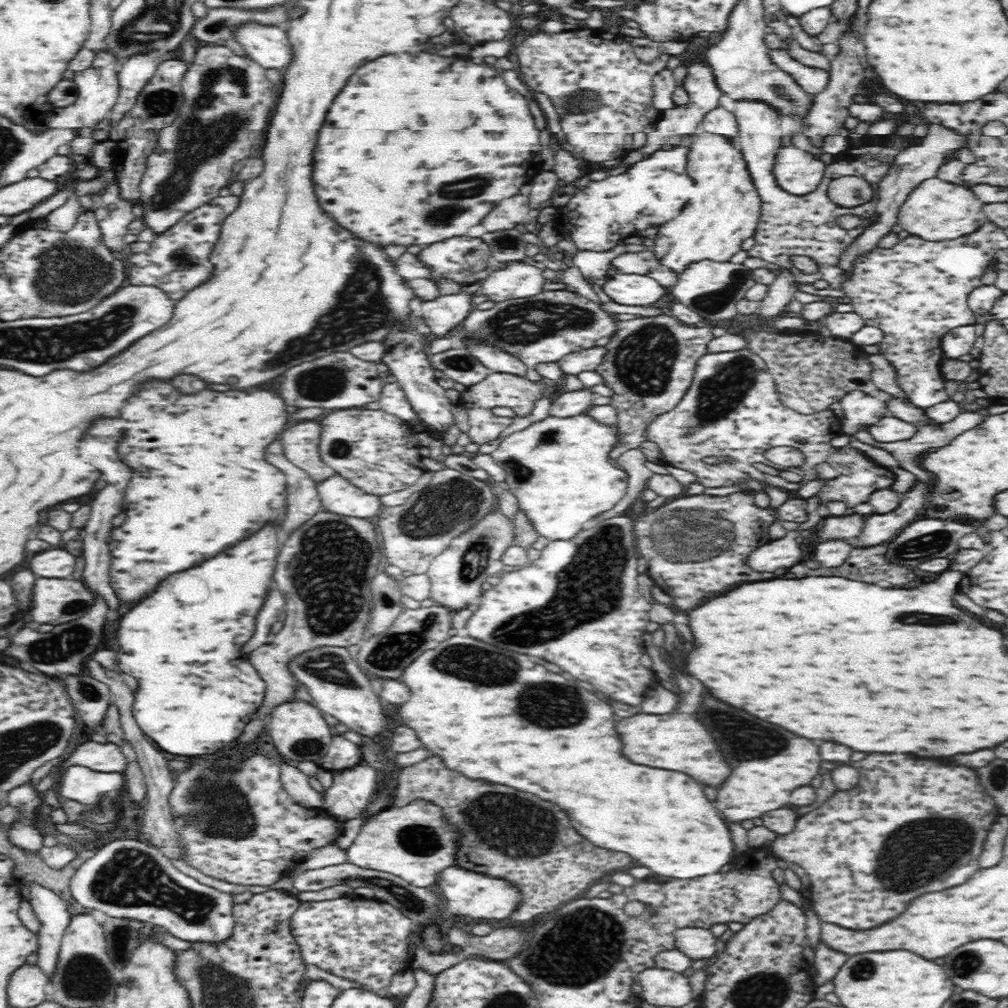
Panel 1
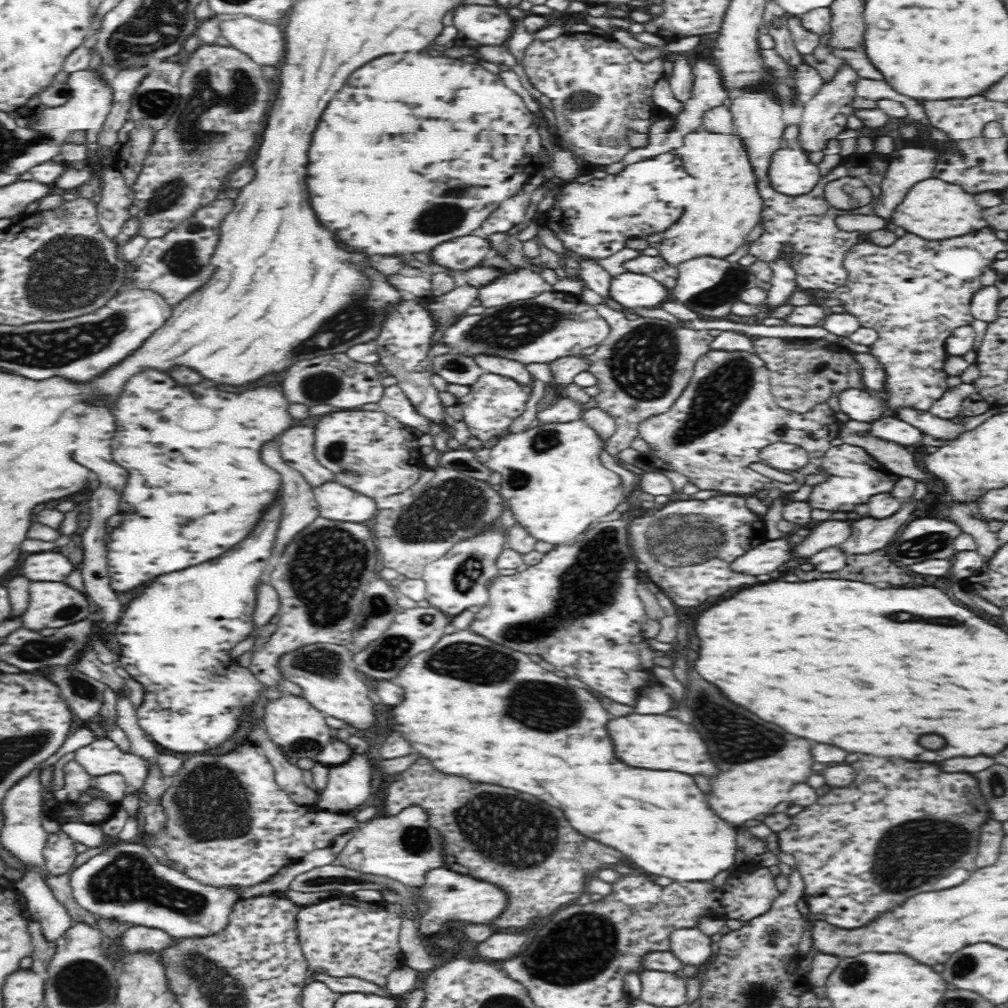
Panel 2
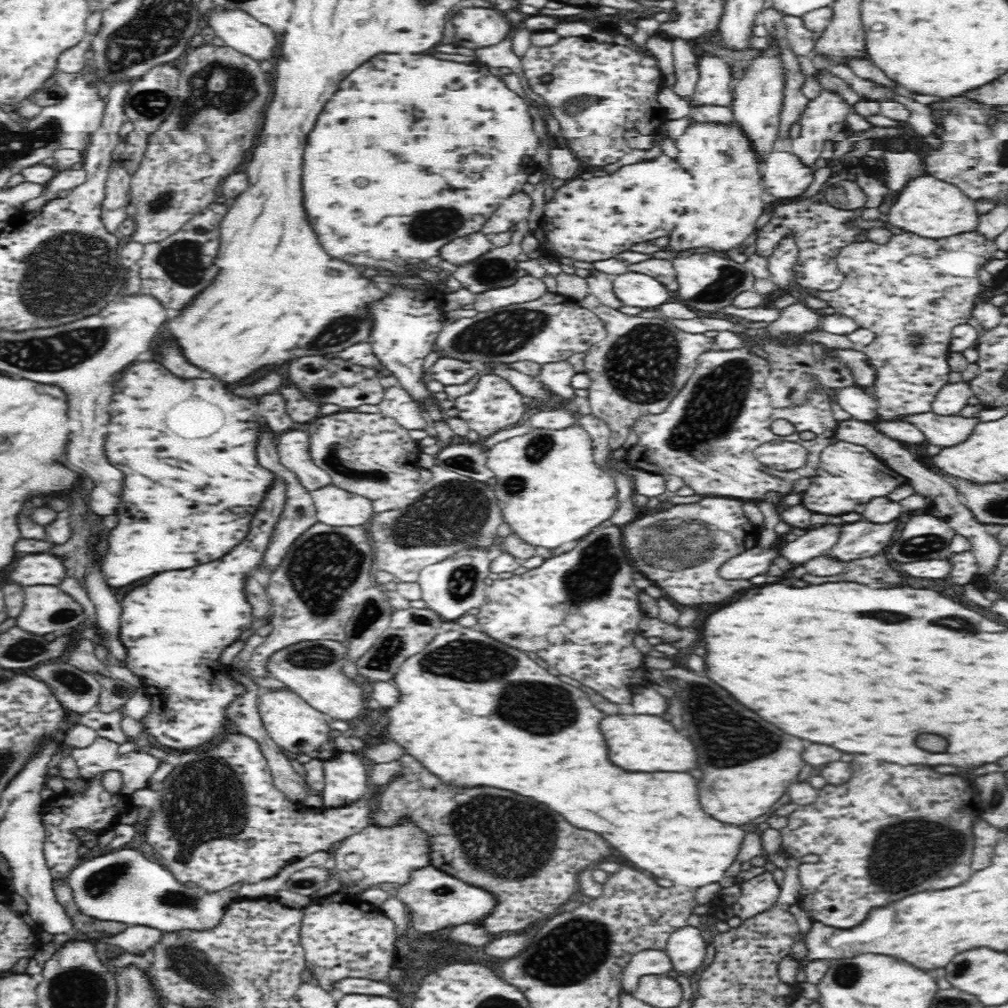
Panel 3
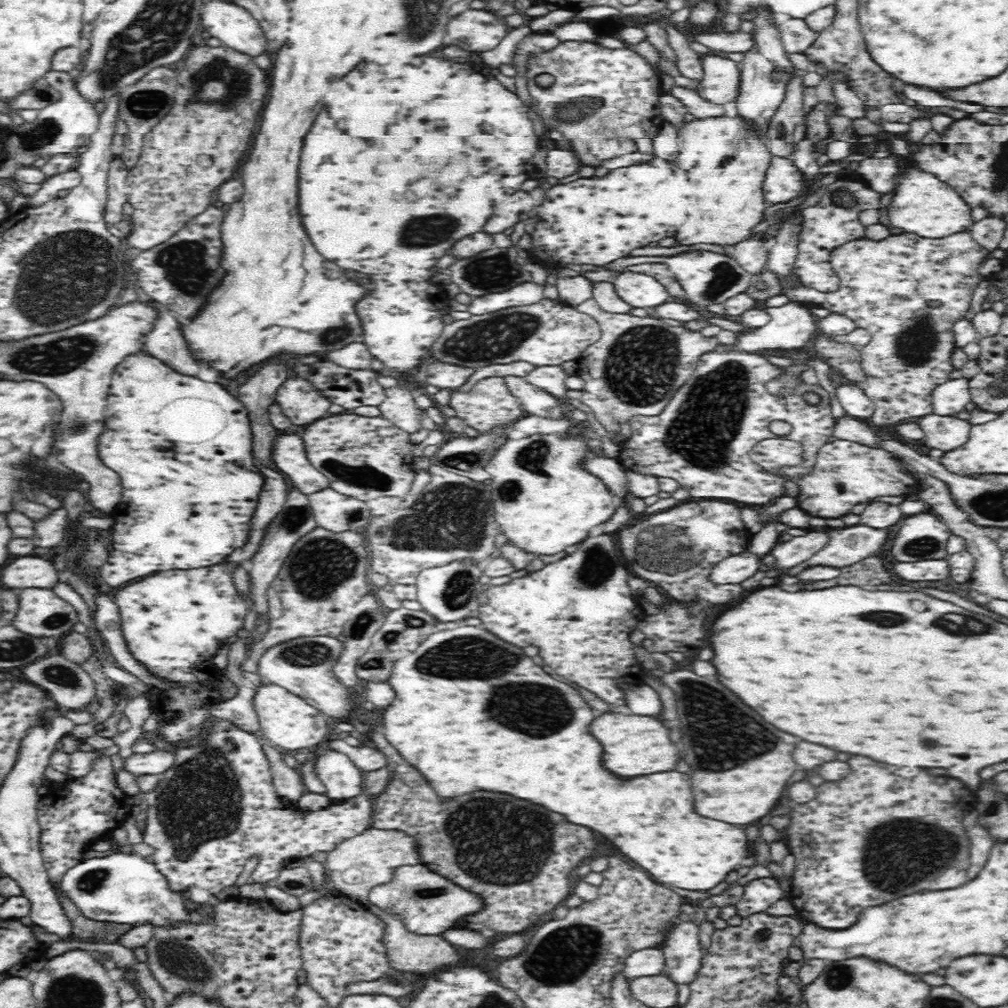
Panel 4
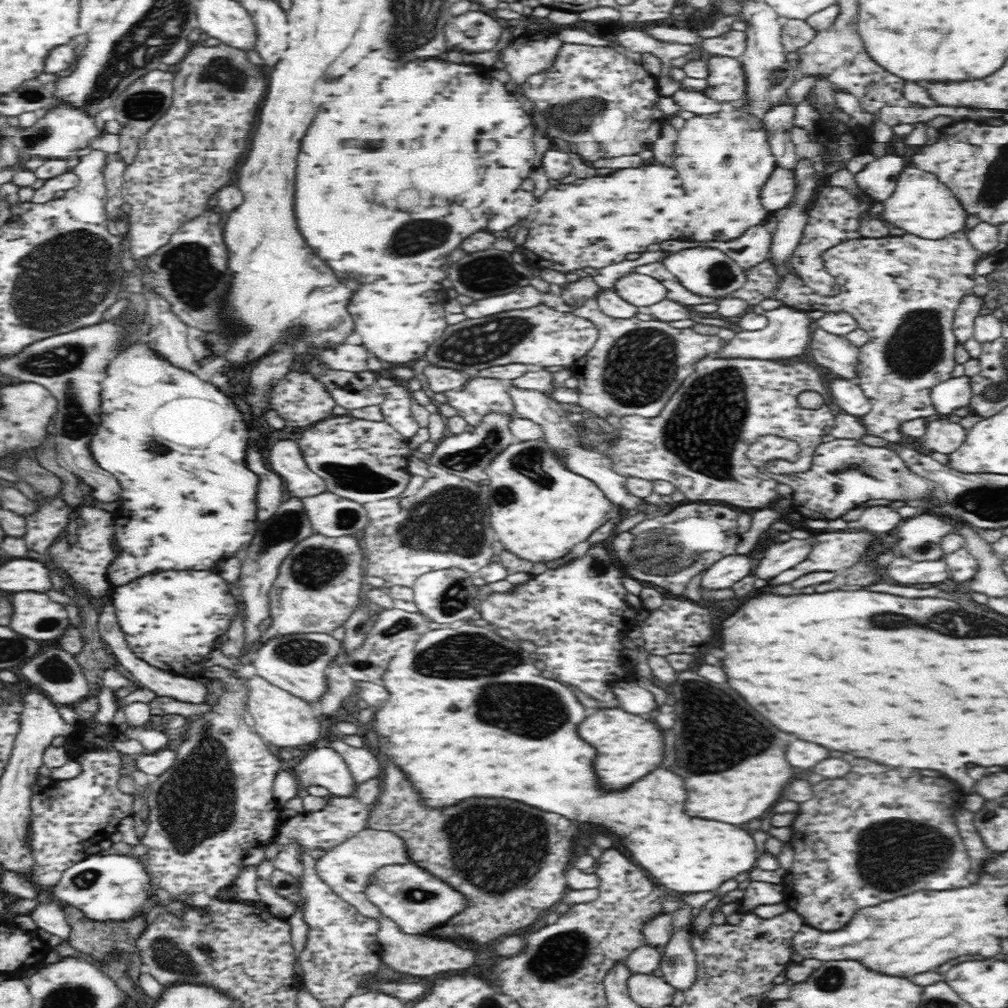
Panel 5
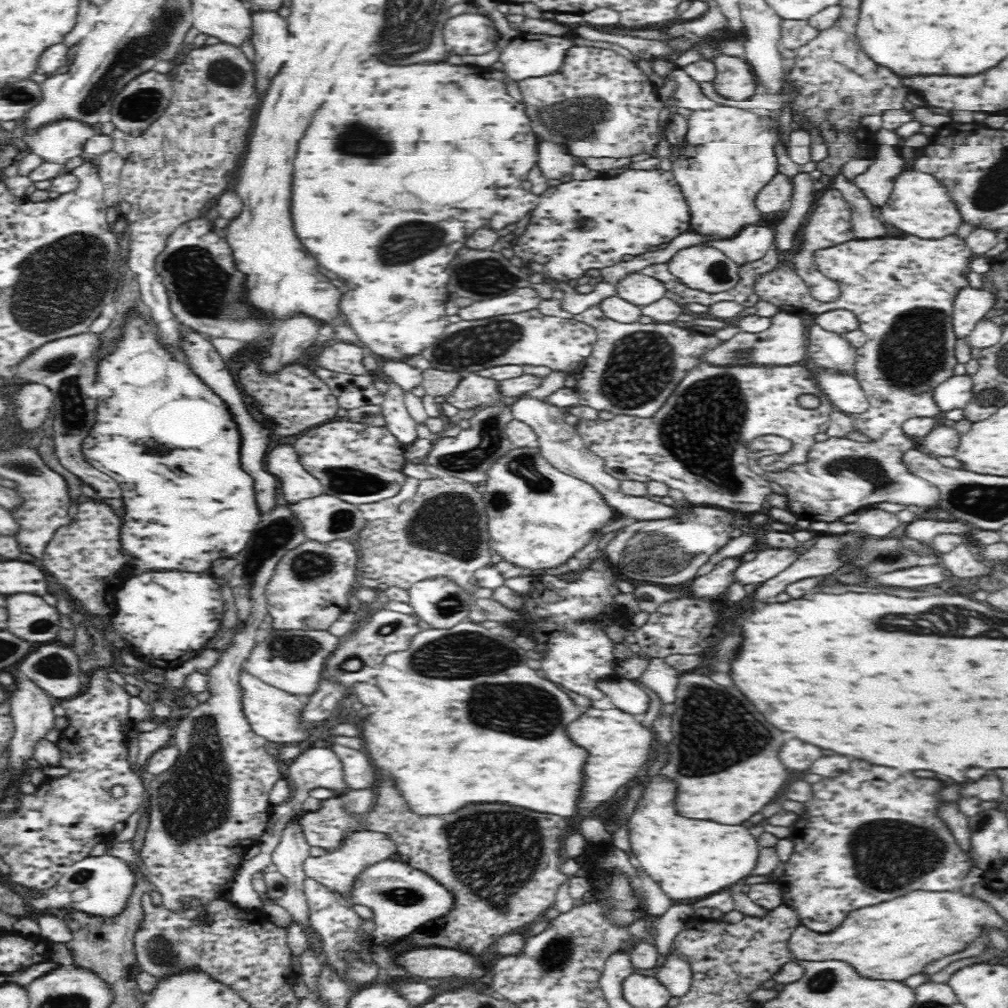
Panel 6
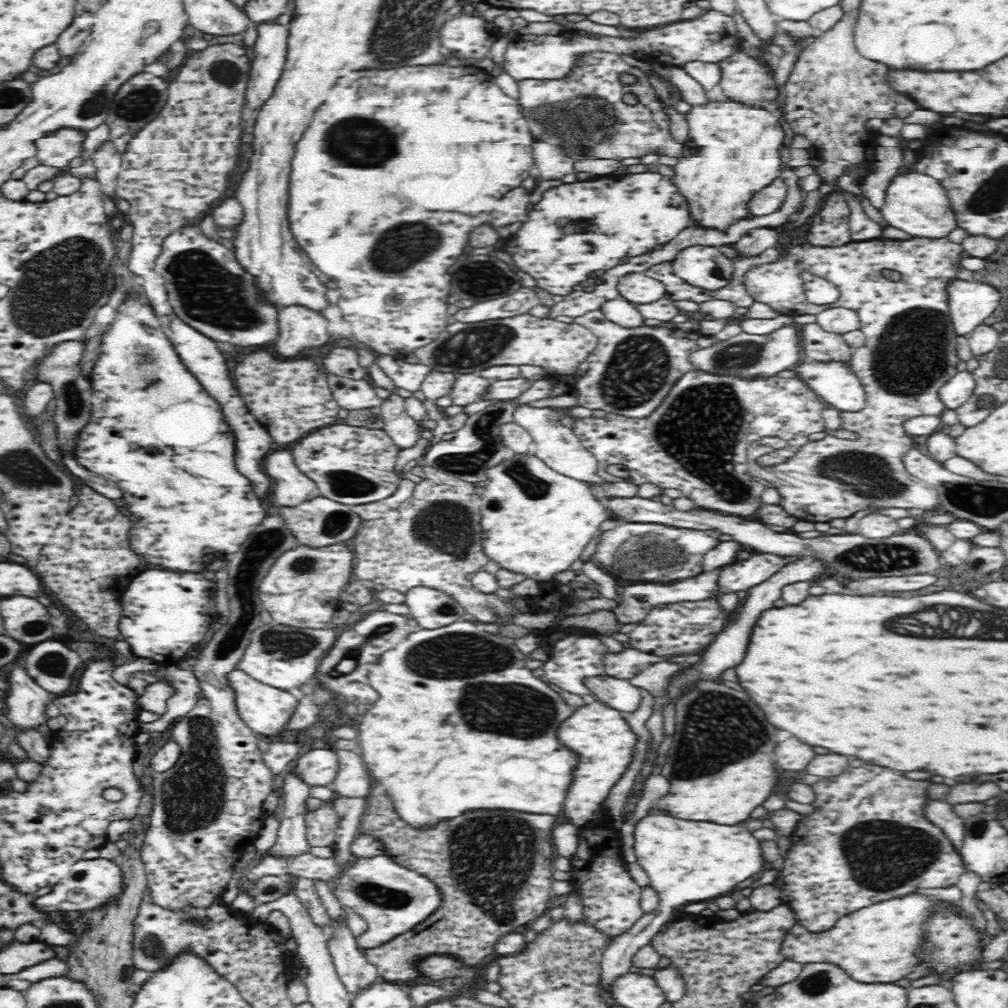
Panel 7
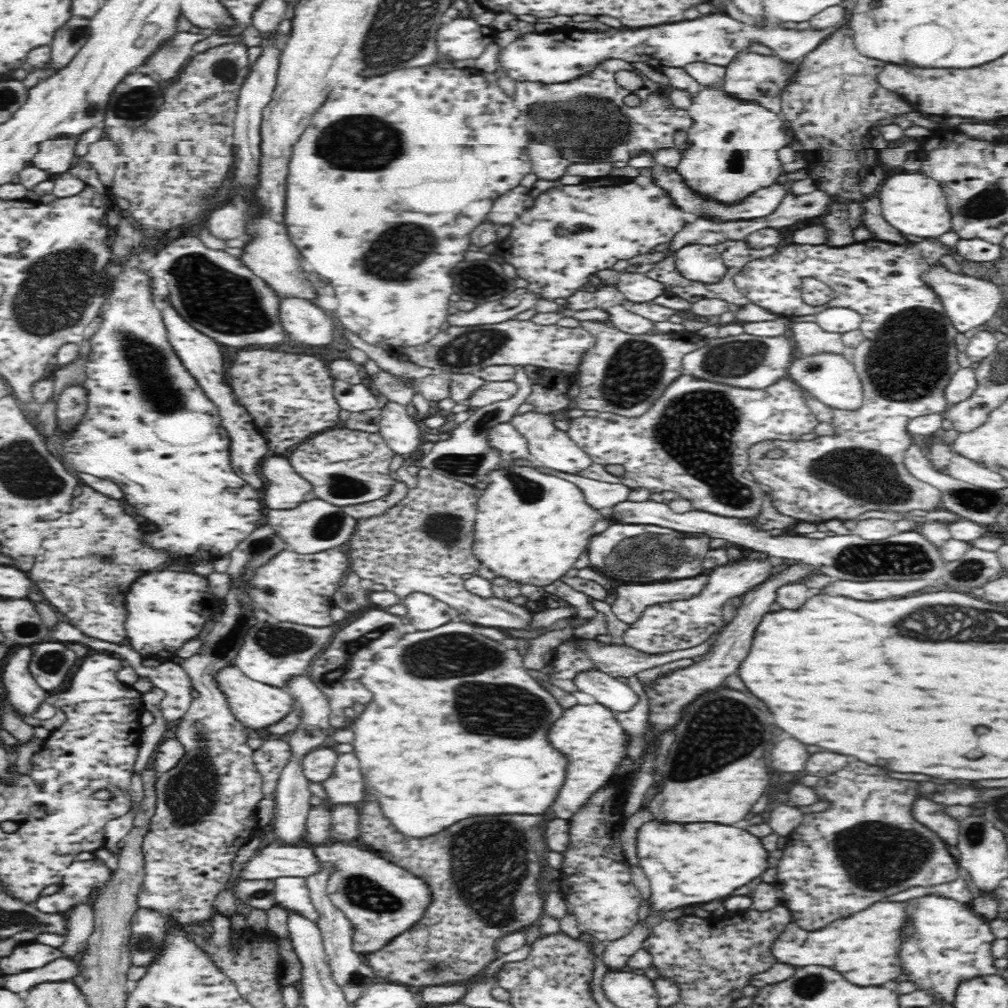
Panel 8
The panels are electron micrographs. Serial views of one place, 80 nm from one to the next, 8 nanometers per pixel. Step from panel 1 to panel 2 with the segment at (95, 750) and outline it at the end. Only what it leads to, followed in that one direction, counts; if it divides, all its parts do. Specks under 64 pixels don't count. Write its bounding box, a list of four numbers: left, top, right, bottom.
[74,738,152,796]

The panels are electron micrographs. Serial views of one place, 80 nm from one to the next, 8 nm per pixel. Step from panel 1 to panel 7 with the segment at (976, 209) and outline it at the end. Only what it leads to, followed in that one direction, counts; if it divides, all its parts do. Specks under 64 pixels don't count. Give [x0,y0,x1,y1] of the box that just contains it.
[882,172,957,238]

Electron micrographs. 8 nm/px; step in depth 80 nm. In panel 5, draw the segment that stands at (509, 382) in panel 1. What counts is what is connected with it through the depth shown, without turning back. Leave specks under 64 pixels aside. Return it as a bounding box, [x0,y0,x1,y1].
[445,376,513,425]

